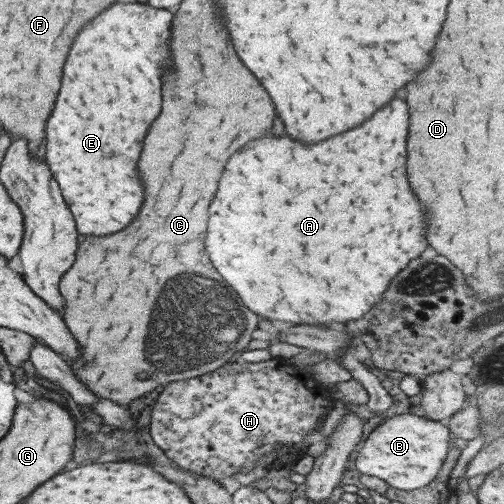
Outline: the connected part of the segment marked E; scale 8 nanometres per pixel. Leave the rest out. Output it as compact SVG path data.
M113 2L95 18L92 18L85 28L81 28L77 32L77 36L69 48L67 60L63 64L61 88L59 88L53 112L49 114L47 124L45 124L45 160L47 160L47 166L49 166L53 180L61 188L65 204L69 206L69 210L73 214L73 220L75 220L79 234L91 234L91 236L113 234L113 232L125 228L133 220L133 216L137 214L137 210L143 202L143 184L137 176L137 158L139 158L139 150L141 150L141 142L143 142L143 136L147 132L147 126L157 118L157 114L161 110L161 70L171 64L171 60L169 60L169 30L172 18L172 10L169 9L153 8L146 3Z

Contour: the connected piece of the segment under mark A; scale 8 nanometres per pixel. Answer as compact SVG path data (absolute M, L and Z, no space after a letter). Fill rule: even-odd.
M391 98L379 112L373 112L365 122L355 126L353 130L341 132L339 136L331 136L323 142L301 144L289 138L275 138L275 134L267 132L265 136L251 140L239 152L229 156L225 170L219 178L215 198L209 204L209 220L205 234L205 250L213 268L221 274L221 278L234 291L239 301L251 311L257 319L283 320L291 322L292 326L307 324L307 326L324 327L327 322L347 324L349 319L359 319L379 300L383 300L383 292L387 290L387 282L415 256L419 256L427 248L425 240L425 210L411 192L405 176L405 136L407 136L407 106L399 98Z

